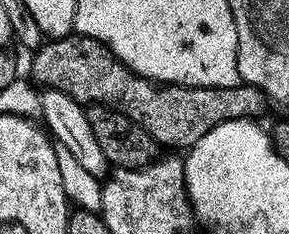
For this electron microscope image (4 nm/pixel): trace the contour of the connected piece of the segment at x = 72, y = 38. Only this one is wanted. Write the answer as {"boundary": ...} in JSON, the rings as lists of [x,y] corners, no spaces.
{"boundary":[[[77,32],[69,34],[66,38],[43,41],[42,46],[33,51],[31,58],[34,59],[30,62],[31,75],[29,74],[29,77],[39,87],[58,89],[81,104],[106,105],[139,125],[148,136],[154,138],[159,147],[175,146],[176,149],[181,150],[178,152],[188,151],[205,133],[212,131],[212,128],[216,128],[217,125],[224,124],[225,121],[240,120],[241,118],[261,119],[261,114],[265,112],[266,106],[268,107],[266,95],[261,94],[255,86],[245,84],[237,86],[176,86],[151,82],[143,74],[128,69],[100,40]]]}

